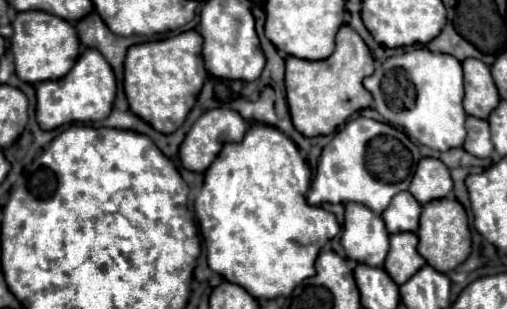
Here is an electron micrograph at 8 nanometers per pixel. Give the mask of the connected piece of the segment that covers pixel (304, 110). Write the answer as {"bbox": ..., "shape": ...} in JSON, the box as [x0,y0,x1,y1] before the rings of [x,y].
{"bbox":[286,24,374,136],"shape":[[[346,24],[338,30],[336,50],[326,60],[302,60],[296,56],[288,56],[286,94],[294,128],[304,136],[332,134],[354,112],[368,108],[372,104],[372,94],[362,84],[362,80],[372,76],[372,72],[374,72],[374,58],[368,46]]]}

